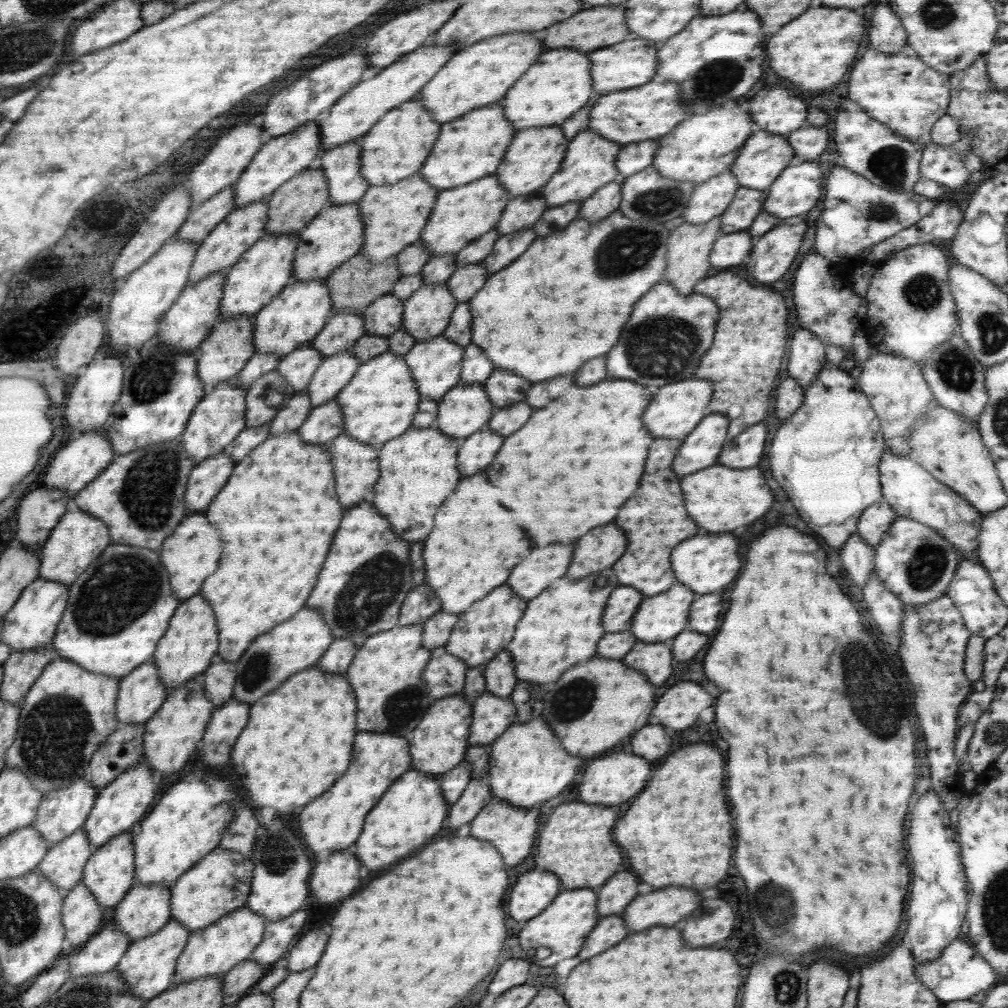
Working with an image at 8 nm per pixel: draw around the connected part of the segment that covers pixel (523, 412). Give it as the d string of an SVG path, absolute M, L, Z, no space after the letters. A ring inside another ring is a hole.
M526 401L514 402L507 408L494 410L487 426L494 434L506 438L518 428L522 428L524 422L530 418L530 414L532 414L532 408Z

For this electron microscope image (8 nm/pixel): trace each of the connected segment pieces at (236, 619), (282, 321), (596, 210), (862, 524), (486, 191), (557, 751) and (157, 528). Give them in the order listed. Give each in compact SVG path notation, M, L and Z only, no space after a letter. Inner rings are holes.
M297 431L270 435L247 454L244 461L235 463L230 480L208 506L208 522L220 530L222 556L216 574L204 580L200 592L204 600L212 604L212 612L216 612L218 655L222 660L236 663L256 636L266 634L304 608L342 518L332 474L334 466L329 448L304 444Z
M300 280L289 283L270 304L265 305L252 317L254 322L253 346L255 353L276 354L276 356L283 357L290 354L290 352L294 352L296 348L307 346L320 333L327 319L332 315L331 301L328 288L325 286L325 280Z
M610 182L600 187L590 198L581 201L578 217L590 224L616 211L622 200L622 182Z
M882 498L862 512L855 532L862 536L865 542L875 547L880 543L882 535L890 530L896 516L892 507Z
M493 175L484 176L470 184L442 190L436 197L436 203L428 215L418 243L430 252L430 257L456 255L466 244L495 228L511 198Z
M539 715L528 722L514 722L489 746L488 779L492 796L512 807L531 810L558 796L582 766L580 758L569 756L552 728Z
M180 438L136 448L124 456L116 455L96 480L72 498L72 505L104 520L112 543L140 546L159 553L164 539L174 532L186 514L184 493L194 465L188 452L184 452Z

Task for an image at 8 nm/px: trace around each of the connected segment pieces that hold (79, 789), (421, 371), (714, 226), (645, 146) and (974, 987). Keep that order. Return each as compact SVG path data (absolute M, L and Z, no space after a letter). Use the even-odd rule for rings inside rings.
M88 776L73 781L66 787L46 792L42 796L40 806L35 813L33 822L36 832L40 832L40 836L44 838L48 847L58 844L72 832L83 828L86 819L92 811L94 801L96 800L96 788L89 782Z
M442 335L424 343L413 344L408 354L404 356L408 370L412 372L412 378L416 382L416 390L418 390L420 398L430 398L430 400L438 402L450 388L454 388L458 384L463 358L464 348L449 342Z
M716 216L704 224L682 223L680 226L671 230L666 243L666 260L668 260L665 269L664 280L675 288L681 296L689 296L694 291L694 286L703 280L708 274L712 273L709 266L710 251L714 241L721 235L720 216Z
M642 140L621 146L616 155L616 170L623 177L644 170L654 161L658 146L660 146L659 142L654 140Z
M958 936L942 949L940 956L932 961L920 961L916 964L918 980L931 990L942 1002L969 999L978 992L989 991L999 981L996 972L980 953L966 941L966 936Z

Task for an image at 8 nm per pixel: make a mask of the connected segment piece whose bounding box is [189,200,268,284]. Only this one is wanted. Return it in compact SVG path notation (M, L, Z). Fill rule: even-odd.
M258 200L252 204L246 204L244 208L233 208L224 220L208 233L202 244L199 244L194 255L193 264L189 272L189 283L197 284L213 272L225 272L230 269L236 261L252 246L257 240L261 240L264 234L264 227L268 222L268 206L264 200Z

